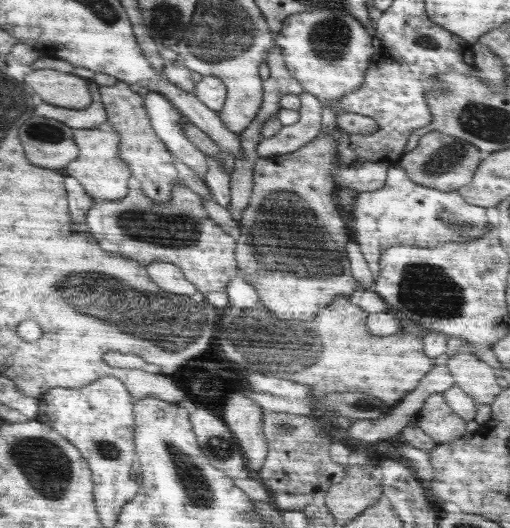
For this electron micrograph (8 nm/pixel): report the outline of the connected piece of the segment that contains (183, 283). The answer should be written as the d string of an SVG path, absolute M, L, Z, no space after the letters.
M153 262L146 266L147 275L159 287L163 287L169 293L181 293L181 295L191 295L196 292L196 287L190 282L182 272L182 268L174 263Z

